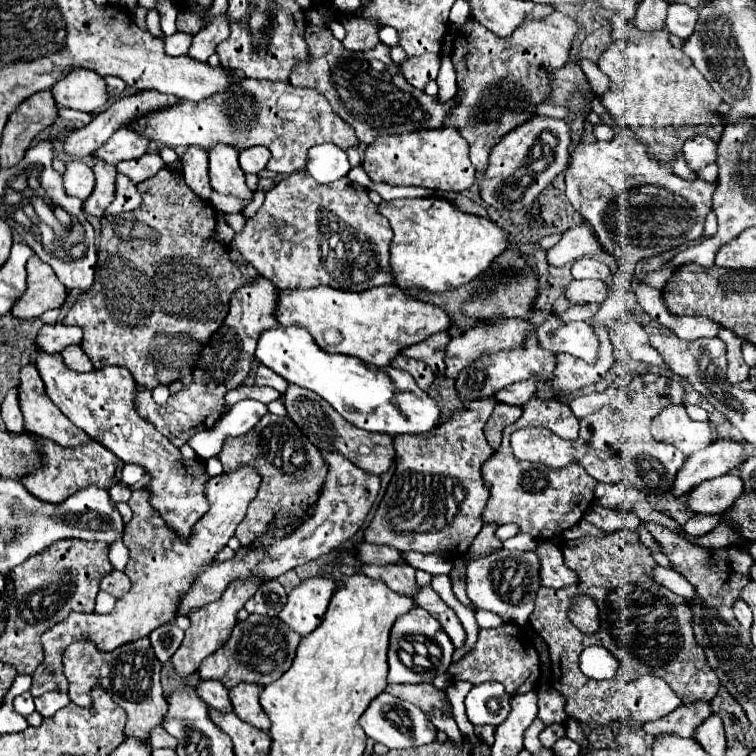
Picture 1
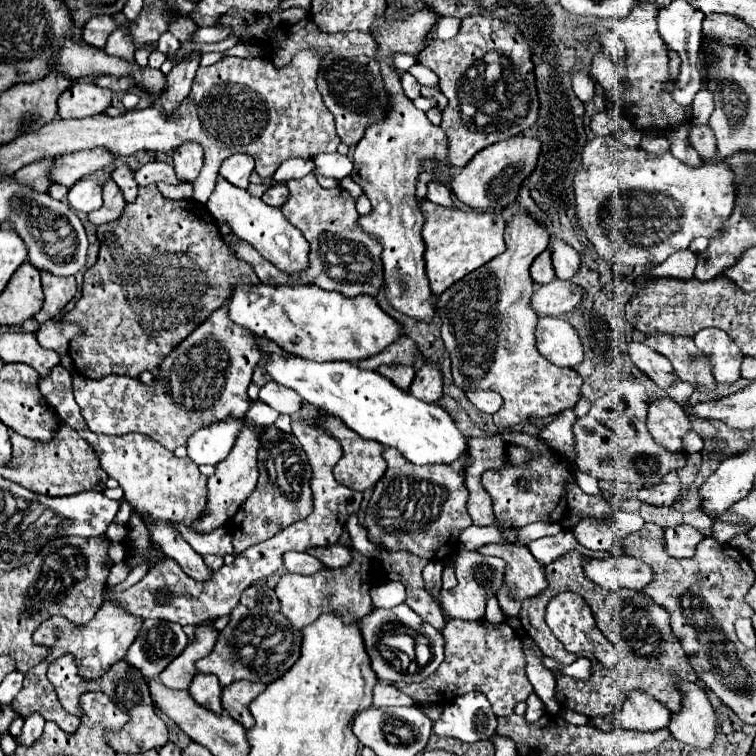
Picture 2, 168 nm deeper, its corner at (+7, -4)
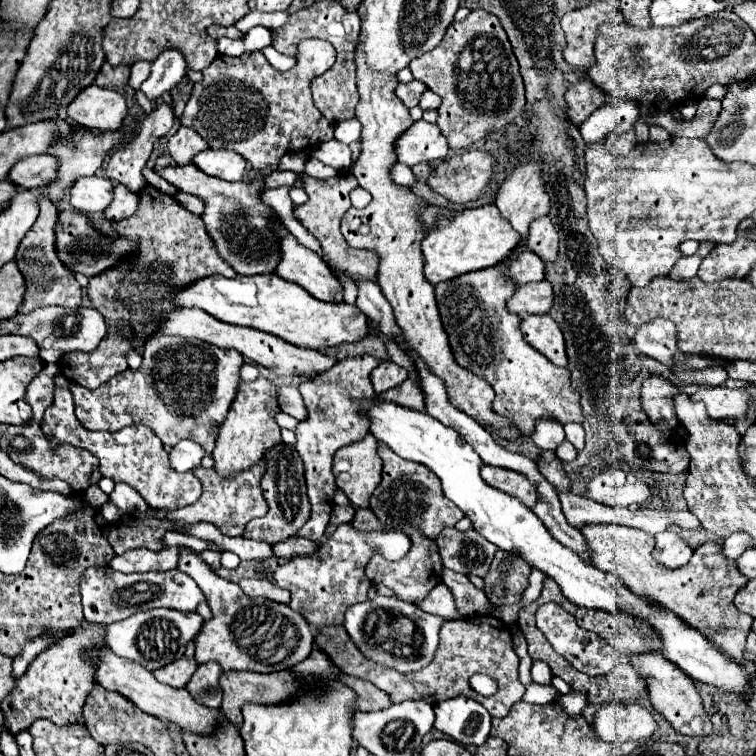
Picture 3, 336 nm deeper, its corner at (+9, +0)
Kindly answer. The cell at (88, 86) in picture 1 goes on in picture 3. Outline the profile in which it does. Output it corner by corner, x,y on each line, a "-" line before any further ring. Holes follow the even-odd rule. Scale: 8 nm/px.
95,84
81,90
67,108
67,118
95,130
117,130
127,114
125,98
109,88

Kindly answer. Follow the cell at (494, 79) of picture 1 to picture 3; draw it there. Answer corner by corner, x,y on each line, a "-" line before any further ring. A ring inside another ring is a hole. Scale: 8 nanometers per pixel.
473,10
461,22
453,22
443,40
409,66
415,80
425,82
441,96
437,126
453,152
467,150
487,134
513,124
525,112
527,100
519,62
501,22
487,10

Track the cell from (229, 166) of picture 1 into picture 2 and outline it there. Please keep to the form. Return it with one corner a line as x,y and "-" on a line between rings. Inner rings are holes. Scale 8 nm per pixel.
221,176
217,178
217,186
207,202
207,208
215,220
229,222
239,238
249,242
265,260
275,264
285,274
297,276
305,270
305,266
309,266
309,244
305,242
303,234
291,222
287,222
279,208
265,204
261,198
251,196
247,190
231,186

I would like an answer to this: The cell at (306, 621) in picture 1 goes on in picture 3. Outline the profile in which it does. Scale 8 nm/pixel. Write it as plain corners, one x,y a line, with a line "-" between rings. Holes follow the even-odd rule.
341,524
315,554
291,558
275,570
273,578
277,586
291,592
289,608
299,612
309,622
309,626
341,626
345,620
345,612
353,604
367,600
371,580
365,576
365,566
369,558
375,551
379,551
387,560
400,560
409,550
409,546
411,540
397,530
361,534
351,524

